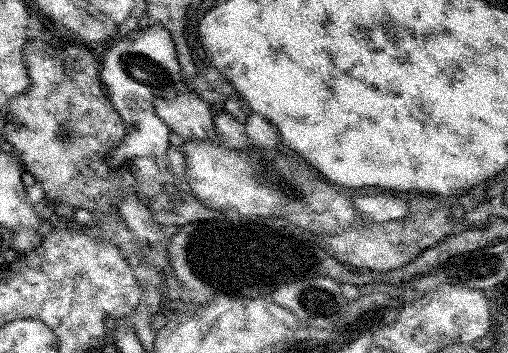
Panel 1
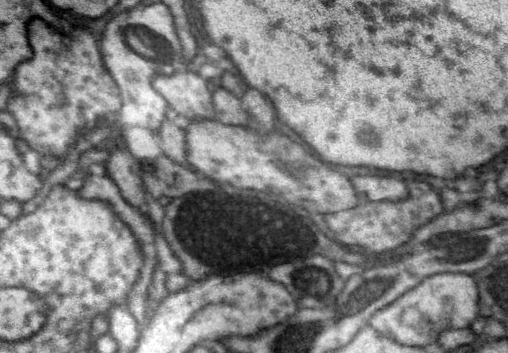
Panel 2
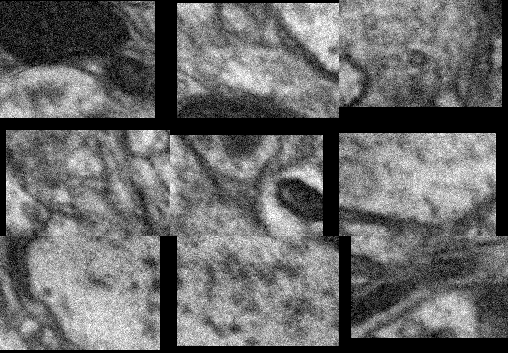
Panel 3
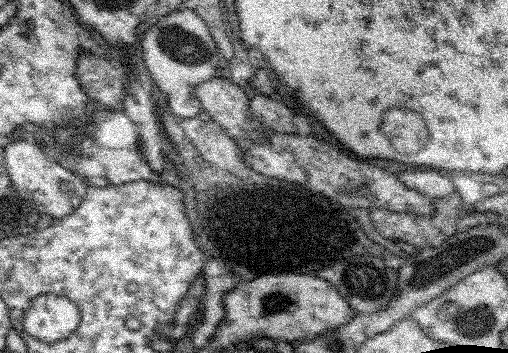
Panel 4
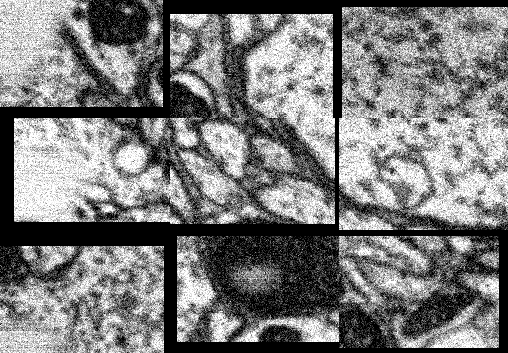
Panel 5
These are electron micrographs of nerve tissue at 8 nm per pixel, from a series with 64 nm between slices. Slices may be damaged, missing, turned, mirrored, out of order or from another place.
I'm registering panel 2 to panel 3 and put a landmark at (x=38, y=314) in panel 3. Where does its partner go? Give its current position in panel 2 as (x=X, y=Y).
(x=219, y=61)

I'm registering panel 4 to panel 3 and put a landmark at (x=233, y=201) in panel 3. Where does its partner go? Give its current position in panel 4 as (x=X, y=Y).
(x=113, y=50)

